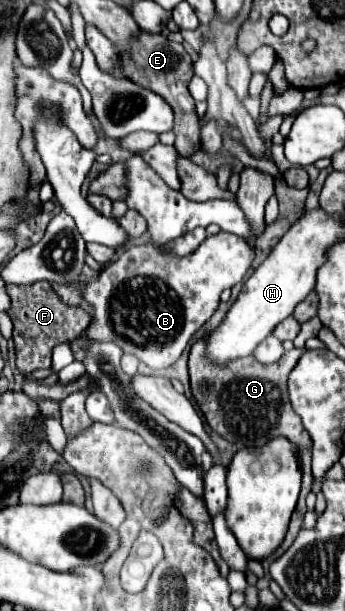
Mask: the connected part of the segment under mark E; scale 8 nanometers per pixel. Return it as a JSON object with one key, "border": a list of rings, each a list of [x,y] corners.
{"border":[[[139,31],[131,37],[131,47],[125,53],[117,55],[121,73],[133,83],[161,95],[175,113],[175,147],[183,157],[193,155],[199,147],[199,117],[195,113],[195,101],[189,93],[189,81],[193,77],[193,61],[181,43],[175,43],[163,33],[147,33]]]}

